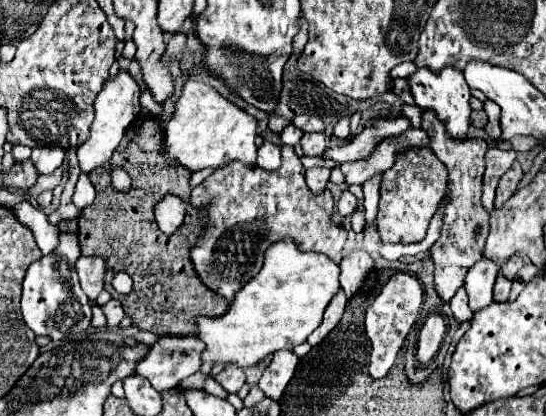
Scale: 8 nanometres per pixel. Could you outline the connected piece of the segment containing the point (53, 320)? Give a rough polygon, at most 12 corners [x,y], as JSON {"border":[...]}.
{"border":[[76,238],[32,262],[22,316],[36,336],[86,332],[92,304],[80,288]]}

